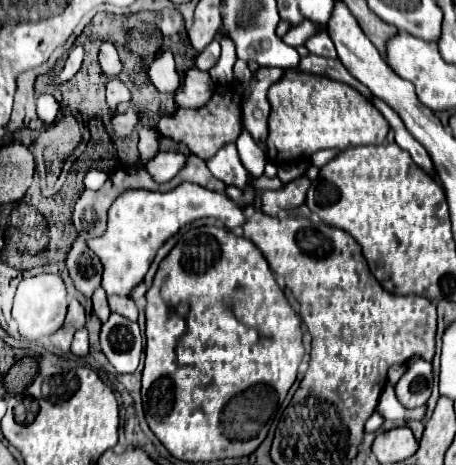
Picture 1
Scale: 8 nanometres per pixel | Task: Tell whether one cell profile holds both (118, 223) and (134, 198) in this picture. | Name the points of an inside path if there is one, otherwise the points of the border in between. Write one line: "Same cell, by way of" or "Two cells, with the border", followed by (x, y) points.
Same cell, by way of (131, 212)

